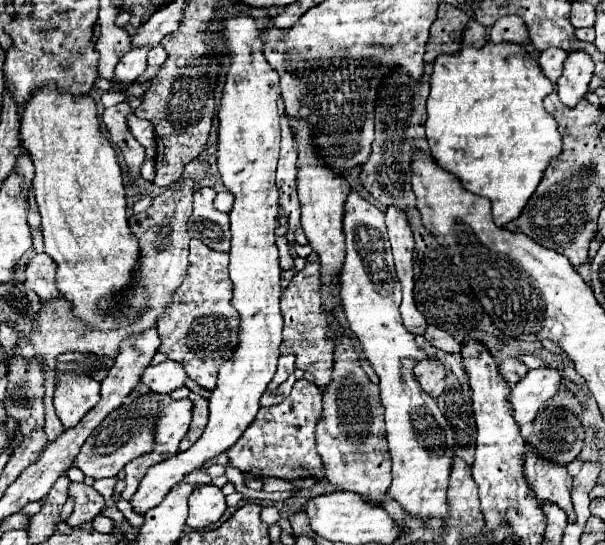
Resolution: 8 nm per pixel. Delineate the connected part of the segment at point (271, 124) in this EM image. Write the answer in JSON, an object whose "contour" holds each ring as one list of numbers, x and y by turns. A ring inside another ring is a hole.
{"contour":[[226,16,222,22,222,36,228,42,232,54,230,54,230,72,226,76,226,86,224,86,224,96,222,96,222,106,218,112,220,126,218,126,218,170,222,174,224,186,234,194,236,202,230,212,230,230,232,230,232,248,230,248,230,278,234,284,234,294,232,294,232,306,240,314,240,332,238,332,238,346,232,354,232,358,220,366,218,370,218,380,216,388,212,390,210,396,210,418,208,426,202,432,202,436,190,446,190,450,180,452,156,466,152,466,146,476,142,478,136,494,132,496,130,504,136,514,146,514,150,508,158,506,168,490,172,490,174,484,178,484,188,472,202,468,206,460,226,452,242,434,244,430,252,424,256,418,256,412,260,408,260,396,264,394,268,382,272,380,276,372,276,362,278,362,278,346,282,342,280,332,282,332,282,312,280,312,280,264,278,264,278,248,276,248,276,218,278,218,278,190,274,184,274,174,276,174,276,162,278,162,278,152,280,152,280,124,278,124,278,74,272,70,262,54,262,40,260,40,260,28,258,22,250,16]]}

